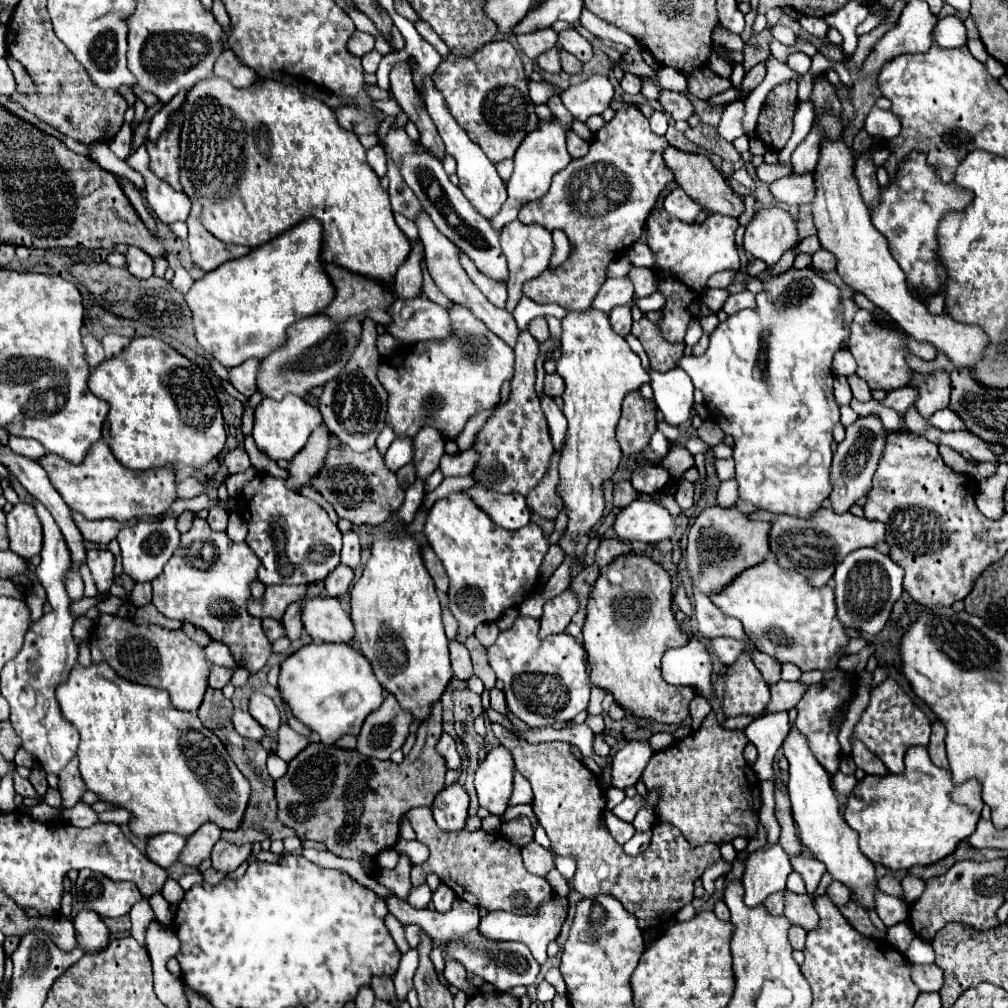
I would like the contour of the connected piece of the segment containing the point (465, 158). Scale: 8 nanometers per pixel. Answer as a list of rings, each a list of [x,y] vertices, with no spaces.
[[[432,77],[422,79],[422,93],[424,93],[426,109],[428,109],[430,117],[432,117],[434,125],[436,125],[436,129],[438,129],[442,141],[444,141],[444,145],[446,145],[446,153],[452,155],[452,157],[456,159],[456,163],[458,163],[458,171],[456,171],[456,175],[458,175],[458,179],[460,179],[460,185],[458,185],[458,187],[464,189],[466,199],[476,207],[476,211],[478,211],[480,215],[484,215],[486,219],[492,219],[494,215],[500,213],[500,209],[502,209],[502,205],[504,205],[504,201],[506,201],[506,197],[508,197],[508,195],[506,195],[506,183],[500,179],[500,175],[496,173],[494,163],[488,161],[486,153],[480,149],[480,145],[476,145],[476,143],[468,137],[468,133],[464,133],[464,129],[460,129],[460,125],[458,125],[458,123],[454,121],[454,117],[448,113],[448,105],[446,105],[442,93],[436,89]]]

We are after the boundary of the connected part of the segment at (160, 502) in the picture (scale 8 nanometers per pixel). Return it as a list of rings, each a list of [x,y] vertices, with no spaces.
[[[100,439],[96,441],[80,465],[68,463],[62,457],[48,453],[40,459],[54,489],[62,495],[64,503],[88,519],[116,519],[130,521],[134,517],[158,517],[178,499],[178,479],[172,467],[158,467],[150,471],[130,471],[116,461],[110,447]]]

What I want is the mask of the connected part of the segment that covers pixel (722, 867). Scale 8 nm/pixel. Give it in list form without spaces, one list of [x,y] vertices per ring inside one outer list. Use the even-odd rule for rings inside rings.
[[[722,857],[716,859],[712,865],[708,865],[708,869],[706,869],[704,875],[702,875],[702,883],[704,883],[706,893],[712,895],[712,891],[714,891],[714,881],[716,881],[718,877],[726,877],[730,871],[732,871],[732,863],[730,863],[730,861],[724,861]]]

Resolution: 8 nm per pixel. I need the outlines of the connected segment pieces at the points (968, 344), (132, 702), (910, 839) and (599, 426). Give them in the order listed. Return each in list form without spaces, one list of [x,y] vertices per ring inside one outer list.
[[[842,139],[824,141],[820,161],[814,171],[816,197],[812,201],[812,213],[822,247],[832,251],[838,259],[838,275],[846,285],[860,291],[876,307],[886,311],[892,317],[892,321],[916,341],[932,343],[952,361],[952,365],[956,365],[956,369],[974,371],[978,361],[984,359],[984,347],[988,347],[986,333],[978,325],[954,321],[946,313],[930,315],[926,305],[920,299],[912,297],[906,285],[906,275],[892,257],[888,241],[882,237],[880,231],[876,231],[876,227],[870,221],[870,213],[858,193],[858,185],[852,175],[852,167],[854,161],[850,149],[844,145]]]
[[[100,663],[90,667],[76,665],[70,671],[68,681],[56,689],[56,697],[62,709],[62,717],[80,733],[78,769],[86,789],[98,793],[102,801],[112,801],[118,807],[132,811],[132,833],[152,837],[164,831],[172,831],[187,838],[206,821],[214,821],[222,829],[238,827],[250,797],[250,785],[246,777],[228,757],[224,743],[214,733],[208,733],[204,725],[200,725],[198,715],[172,707],[166,691],[124,681],[124,677],[118,677],[110,665]]]
[[[914,745],[906,753],[906,771],[902,775],[866,775],[862,781],[858,781],[852,795],[848,797],[844,819],[860,835],[860,851],[872,863],[880,863],[894,871],[906,871],[914,865],[932,865],[948,857],[962,839],[974,833],[976,823],[980,819],[980,811],[984,807],[980,791],[982,785],[978,779],[968,779],[966,783],[956,785],[948,769],[936,767],[930,761],[926,747]]]
[[[598,309],[582,313],[568,311],[562,319],[562,347],[556,361],[556,373],[564,379],[566,391],[564,415],[568,419],[566,445],[560,451],[560,485],[558,493],[568,509],[568,527],[560,539],[560,547],[570,553],[584,553],[590,537],[588,533],[604,515],[602,483],[614,475],[620,463],[620,445],[616,445],[616,423],[620,419],[620,405],[626,393],[640,389],[650,377],[640,365],[640,357],[628,347],[624,337],[614,333],[610,317]]]

